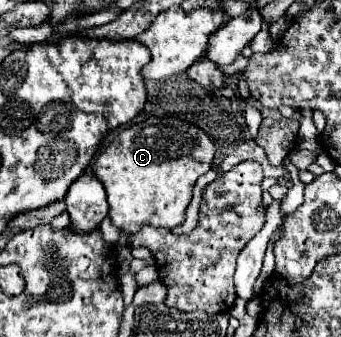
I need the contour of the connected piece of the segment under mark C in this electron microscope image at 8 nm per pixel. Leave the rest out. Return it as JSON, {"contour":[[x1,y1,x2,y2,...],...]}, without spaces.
{"contour":[[174,116,132,122,92,166,94,176,108,194,108,218,128,234,144,224,170,230,180,226,192,200,192,188,196,180,212,168,214,152,214,142,204,130]]}

